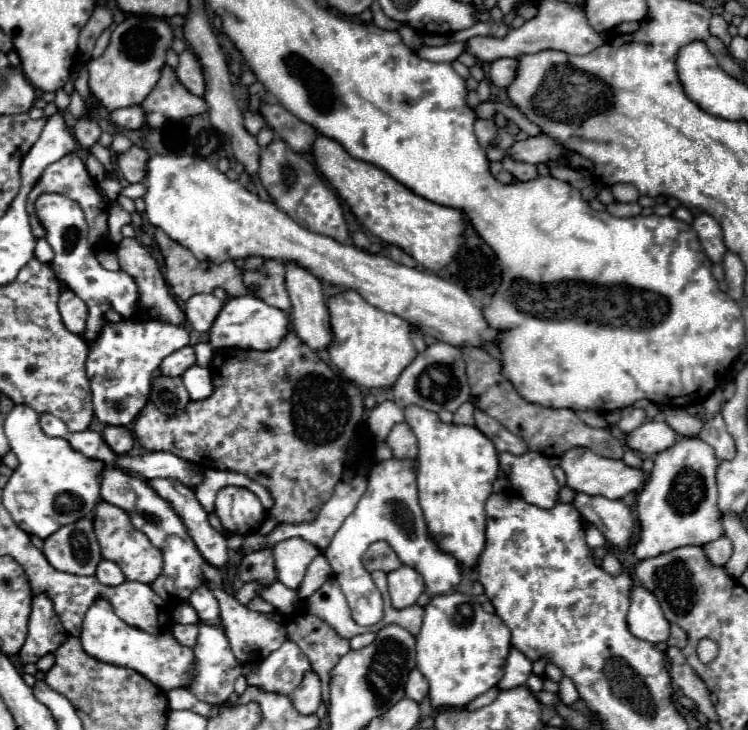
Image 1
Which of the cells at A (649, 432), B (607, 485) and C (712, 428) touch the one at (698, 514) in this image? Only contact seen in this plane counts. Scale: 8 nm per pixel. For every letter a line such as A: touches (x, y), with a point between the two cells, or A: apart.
A: touches (666, 448)
B: touches (642, 486)
C: touches (711, 446)

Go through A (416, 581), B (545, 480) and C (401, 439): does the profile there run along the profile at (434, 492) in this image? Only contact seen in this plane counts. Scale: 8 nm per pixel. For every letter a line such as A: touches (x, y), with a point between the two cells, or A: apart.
A: apart
B: touches (498, 463)
C: touches (415, 437)

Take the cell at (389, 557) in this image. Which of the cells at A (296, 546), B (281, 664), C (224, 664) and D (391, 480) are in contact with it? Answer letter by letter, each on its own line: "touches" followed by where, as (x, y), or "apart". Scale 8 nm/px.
A: apart
B: apart
C: apart
D: touches (387, 544)

